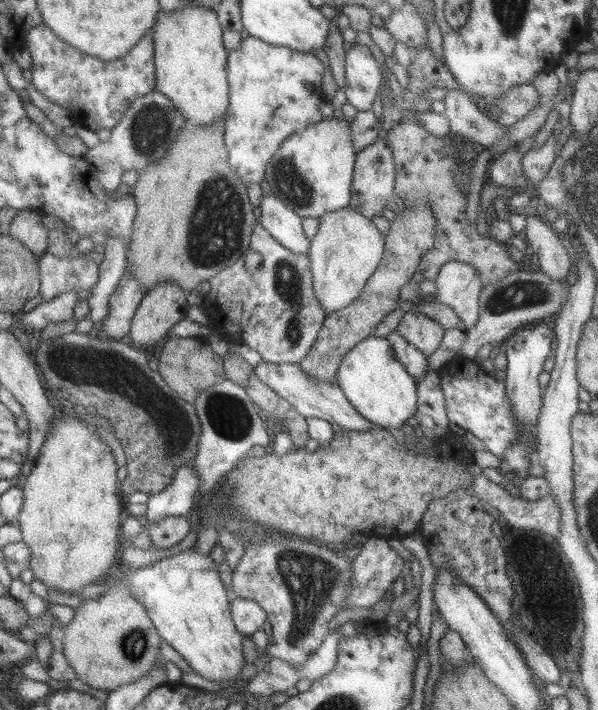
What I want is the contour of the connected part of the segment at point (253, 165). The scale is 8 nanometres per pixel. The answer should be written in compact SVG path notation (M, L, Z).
M252 36L240 40L237 48L227 51L226 57L228 105L223 116L225 118L223 143L229 156L229 167L235 171L235 175L245 186L259 184L264 178L267 164L278 151L280 144L296 131L323 120L318 108L324 101L321 92L324 66L313 53L303 54L301 51L297 52L287 47L270 45Z

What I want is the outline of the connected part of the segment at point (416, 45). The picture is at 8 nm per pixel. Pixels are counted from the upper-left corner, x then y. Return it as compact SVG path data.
M404 2L399 10L392 12L383 23L385 30L396 42L403 44L407 49L421 49L426 46L425 24L408 2Z

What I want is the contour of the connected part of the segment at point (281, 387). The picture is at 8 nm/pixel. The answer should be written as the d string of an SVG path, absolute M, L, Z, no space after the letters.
M261 361L254 366L253 373L259 380L263 381L263 384L266 384L289 402L291 407L301 416L321 418L321 420L330 423L335 422L347 430L362 431L371 428L370 422L364 420L361 415L357 415L338 385L333 386L327 381L315 380L311 375L308 376L307 373L304 373L298 363L271 364Z

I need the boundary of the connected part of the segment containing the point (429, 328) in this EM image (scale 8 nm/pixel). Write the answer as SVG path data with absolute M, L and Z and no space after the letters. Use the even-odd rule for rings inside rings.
M408 310L397 324L396 331L402 334L402 337L411 346L414 346L426 357L437 350L444 333L444 328L440 327L432 318Z

